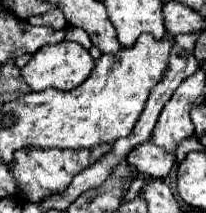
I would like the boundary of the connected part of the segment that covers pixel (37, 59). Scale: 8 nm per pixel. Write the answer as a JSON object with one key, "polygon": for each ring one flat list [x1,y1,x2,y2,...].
{"polygon":[[62,41,56,45,46,45,38,49,38,53,32,55,30,63,20,69,22,79,30,85,32,91,44,91,44,89,58,89,58,91,72,91,80,83,88,79,88,75,94,69,92,55,78,43]]}

